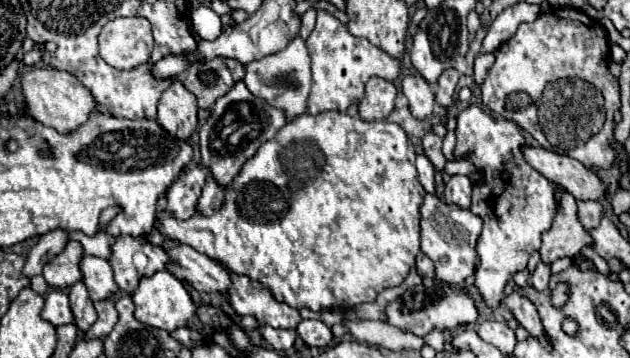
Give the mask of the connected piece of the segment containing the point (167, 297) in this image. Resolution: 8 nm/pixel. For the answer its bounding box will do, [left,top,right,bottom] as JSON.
[132,271,212,335]

